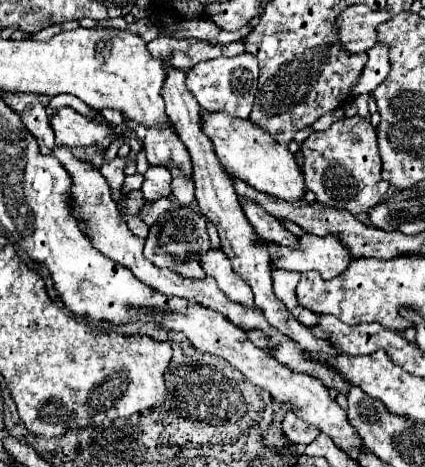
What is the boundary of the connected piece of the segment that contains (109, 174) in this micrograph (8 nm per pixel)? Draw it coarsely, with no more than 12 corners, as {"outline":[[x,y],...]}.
{"outline":[[117,155],[101,165],[101,175],[111,187],[111,195],[119,201],[119,191],[129,157]]}

